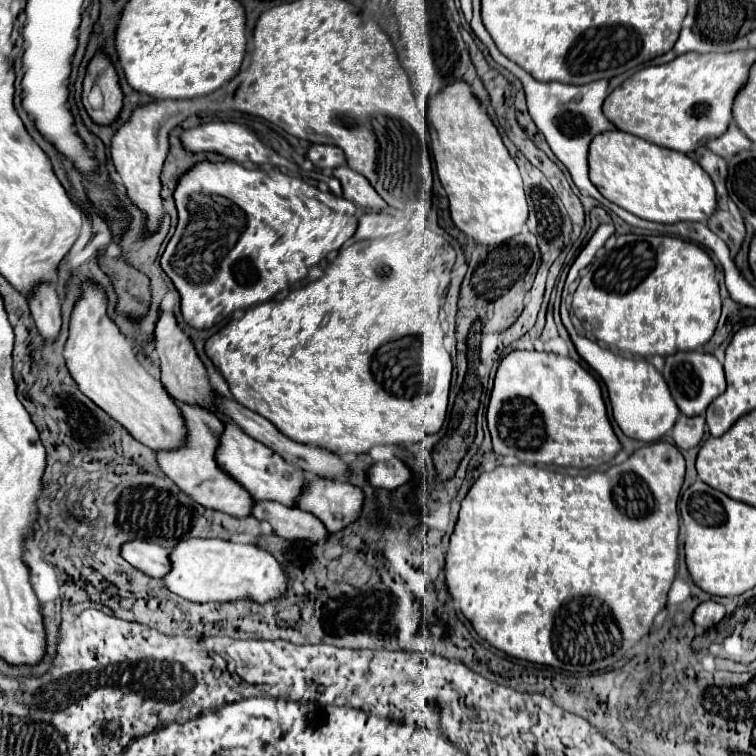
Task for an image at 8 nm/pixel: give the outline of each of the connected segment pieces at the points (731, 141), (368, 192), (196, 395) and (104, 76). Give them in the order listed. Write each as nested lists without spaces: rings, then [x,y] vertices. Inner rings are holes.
[[[730,123],[728,131],[724,135],[720,135],[720,137],[706,143],[706,149],[710,149],[716,155],[722,155],[722,157],[732,157],[734,153],[744,151],[750,145],[752,145],[750,139],[734,123]]]
[[[342,165],[334,169],[334,177],[340,179],[342,189],[344,189],[344,197],[352,203],[356,203],[358,207],[364,207],[368,211],[384,211],[388,205],[384,203],[384,199],[380,199],[380,195],[376,195],[374,187],[356,171],[352,171],[350,167]]]
[[[166,309],[158,311],[158,321],[156,321],[154,335],[156,335],[156,353],[160,357],[160,367],[162,367],[162,385],[166,387],[166,391],[180,401],[198,403],[198,405],[204,405],[204,407],[208,407],[216,413],[214,405],[212,405],[214,387],[208,381],[206,369],[204,369],[202,361],[198,359],[190,337],[180,329],[172,311],[166,311]]]
[[[98,51],[82,81],[82,105],[96,125],[110,125],[122,111],[122,89],[118,73],[106,51]]]

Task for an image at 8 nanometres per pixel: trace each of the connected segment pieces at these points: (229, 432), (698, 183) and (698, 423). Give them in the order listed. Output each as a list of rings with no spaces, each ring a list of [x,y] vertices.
[[[224,423],[224,435],[220,435],[220,451],[216,453],[216,463],[220,463],[220,467],[224,467],[228,475],[232,475],[232,479],[242,483],[242,487],[254,499],[270,499],[292,507],[304,485],[304,473],[300,469],[286,463],[272,449],[264,447],[264,443],[256,443],[256,439],[244,435],[244,431],[236,423]]]
[[[612,129],[596,135],[588,147],[588,167],[590,167],[590,179],[594,187],[612,203],[618,207],[636,213],[642,219],[658,221],[658,223],[678,223],[678,221],[702,221],[706,223],[710,215],[716,209],[716,191],[708,177],[708,173],[692,161],[684,153],[676,153],[672,149],[658,147],[654,143],[648,143],[640,137],[634,137],[630,133]]]
[[[680,415],[672,429],[672,439],[678,449],[696,447],[702,441],[702,435],[704,435],[704,415],[698,417]]]

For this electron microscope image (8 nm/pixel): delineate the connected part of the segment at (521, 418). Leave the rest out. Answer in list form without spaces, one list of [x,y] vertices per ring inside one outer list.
[[[512,351],[502,359],[490,395],[488,429],[496,455],[514,455],[522,463],[532,465],[560,465],[584,469],[600,465],[602,461],[612,461],[614,455],[622,449],[608,421],[598,381],[574,359],[544,351]]]

